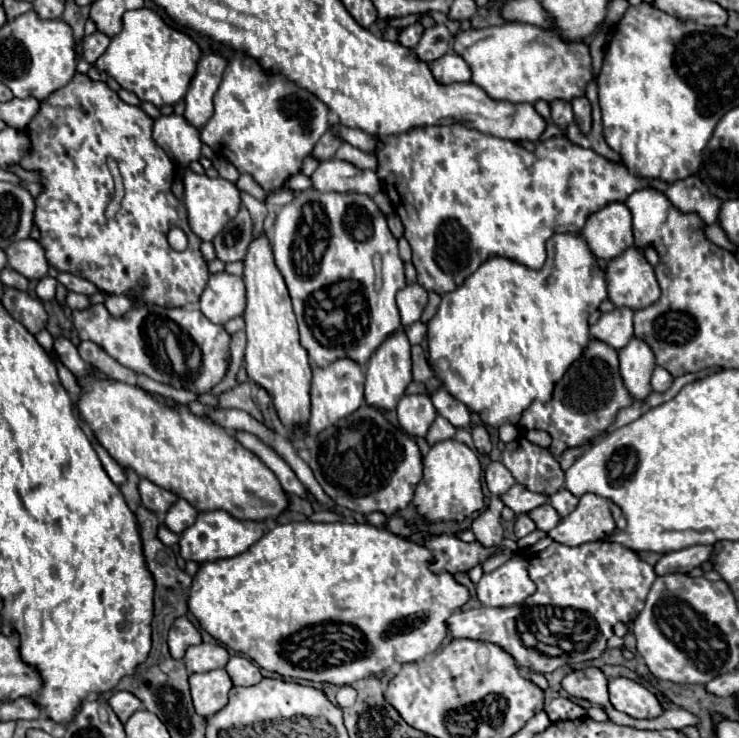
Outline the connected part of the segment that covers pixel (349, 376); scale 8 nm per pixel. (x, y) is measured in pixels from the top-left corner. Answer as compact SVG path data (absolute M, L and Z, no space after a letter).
M351 358L335 360L325 370L313 366L311 420L309 420L307 426L303 426L303 430L309 432L309 434L317 434L317 432L325 430L329 424L335 424L337 420L349 416L349 412L355 412L365 400L363 388L365 388L365 368L361 364L357 364L355 360L351 360Z

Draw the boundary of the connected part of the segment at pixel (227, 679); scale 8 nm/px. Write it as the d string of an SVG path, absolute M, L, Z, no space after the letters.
M225 668L205 674L191 674L189 684L191 684L193 706L197 714L205 718L213 716L217 710L221 710L227 704L229 690L233 686L231 676L227 674Z

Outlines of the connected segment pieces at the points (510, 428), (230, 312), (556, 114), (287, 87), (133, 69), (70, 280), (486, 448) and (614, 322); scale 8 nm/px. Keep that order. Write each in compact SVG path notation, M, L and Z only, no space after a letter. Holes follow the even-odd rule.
M506 423L498 429L498 435L502 442L509 443L518 438L519 432L515 426Z
M227 272L211 274L207 290L201 296L201 312L213 324L227 324L245 312L245 284L241 276Z
M555 100L555 102L551 104L551 120L553 120L557 126L561 126L561 128L565 128L567 124L571 124L571 122L575 120L571 102L567 102L567 100Z
M235 52L215 94L215 112L201 128L201 140L271 194L285 188L289 176L301 172L303 160L311 156L315 144L327 132L327 120L329 108L319 98L307 94L279 72L267 72L259 60L245 52ZM277 84L281 84L283 92L275 88Z
M137 8L123 14L121 32L111 38L107 52L95 66L113 76L121 88L135 92L141 100L149 100L161 108L185 98L199 58L201 50L189 34L167 26L153 8Z
M61 272L61 274L57 276L57 282L63 284L69 292L85 292L85 294L97 292L95 284L89 284L87 280L81 280L79 276L73 276L73 274L67 274L67 272Z
M479 424L479 426L471 426L469 432L471 432L471 436L473 436L475 448L477 448L481 454L489 454L489 452L491 452L491 436L489 436L487 428L485 428L483 424Z
M615 308L607 314L601 314L599 322L589 328L591 336L603 340L605 344L621 350L633 338L633 310Z

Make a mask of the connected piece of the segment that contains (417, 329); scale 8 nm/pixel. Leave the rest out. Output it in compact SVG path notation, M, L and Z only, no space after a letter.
M417 322L417 324L413 324L413 326L409 328L409 332L407 332L411 344L421 344L421 340L423 340L425 334L427 334L427 324L425 324L425 322Z

